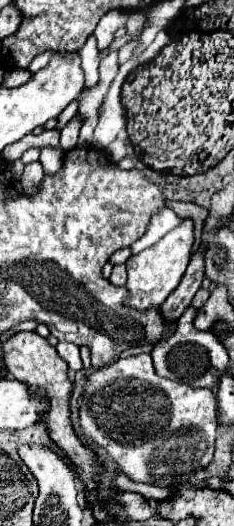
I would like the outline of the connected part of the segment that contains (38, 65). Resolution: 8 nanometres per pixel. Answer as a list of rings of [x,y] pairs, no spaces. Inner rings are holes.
[[[44,52],[44,54],[40,54],[40,56],[36,56],[34,60],[32,60],[32,64],[28,66],[28,70],[34,74],[34,72],[38,72],[38,70],[42,70],[42,68],[46,68],[48,64],[50,64],[50,60],[52,60],[52,56],[56,56],[58,52]]]

